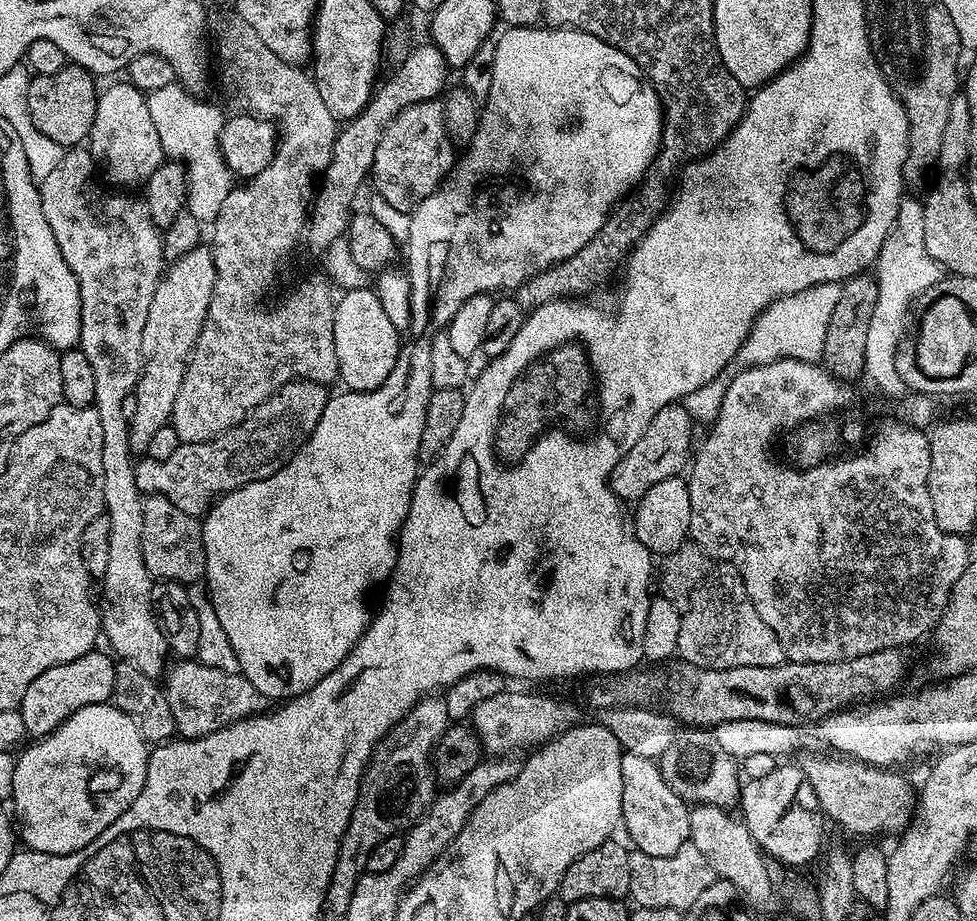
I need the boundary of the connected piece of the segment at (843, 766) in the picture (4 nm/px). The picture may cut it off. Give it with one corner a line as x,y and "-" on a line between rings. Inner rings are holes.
830,754
832,756
808,756
802,760
802,767
806,778
810,778
810,786
814,786
814,794
818,794
818,802
820,809
824,811
825,817
829,821
834,820
840,827
845,828
848,832
853,832
856,836
868,836
871,832
896,832
895,834
903,833
904,829
912,823
914,819
914,784
907,780
904,776
899,776
899,771
893,770
891,767
878,768
875,764
864,764
861,760
854,760
851,756
843,754

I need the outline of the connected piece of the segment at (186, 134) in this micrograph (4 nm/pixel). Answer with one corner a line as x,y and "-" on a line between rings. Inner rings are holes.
179,82
147,93
147,97
165,157
180,161
188,171
187,212
201,222
215,221
220,204
234,186
233,174
220,155
220,132
224,129
226,112
208,100
200,100
204,98
197,93
187,92

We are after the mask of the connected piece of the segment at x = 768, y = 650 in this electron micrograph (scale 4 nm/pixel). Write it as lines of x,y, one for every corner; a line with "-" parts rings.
731,562
717,563
709,571
708,577
688,597
680,621
682,630
678,630
676,651
679,659
685,664
693,664
699,668
737,668
738,666
778,666
785,663
782,642
778,642
774,630
770,630
770,626
762,622
762,614
758,614
758,610
754,610
754,606
748,601
742,574
738,566
734,566

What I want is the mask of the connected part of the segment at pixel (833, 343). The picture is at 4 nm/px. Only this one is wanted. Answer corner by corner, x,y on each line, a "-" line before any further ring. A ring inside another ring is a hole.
872,274
852,276
841,283
842,298
834,308
833,317
830,318
822,364
832,375
845,382
856,382
859,376
865,375
866,336
870,334
870,322
874,318
878,302
878,290
879,282

